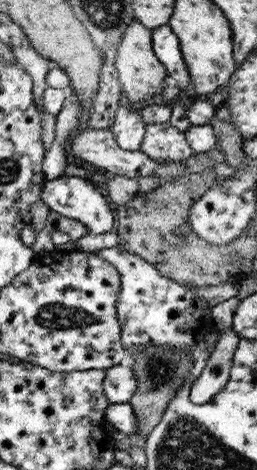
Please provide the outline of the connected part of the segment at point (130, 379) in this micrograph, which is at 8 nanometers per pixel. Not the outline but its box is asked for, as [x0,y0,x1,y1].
[105,364,137,403]

